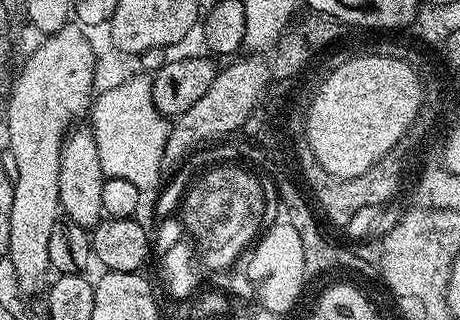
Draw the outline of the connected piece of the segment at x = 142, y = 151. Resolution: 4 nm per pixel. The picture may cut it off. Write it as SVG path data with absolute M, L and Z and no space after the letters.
M135 75L119 87L102 90L92 102L90 117L89 125L106 177L127 179L141 189L158 188L171 125L154 105L152 80Z

